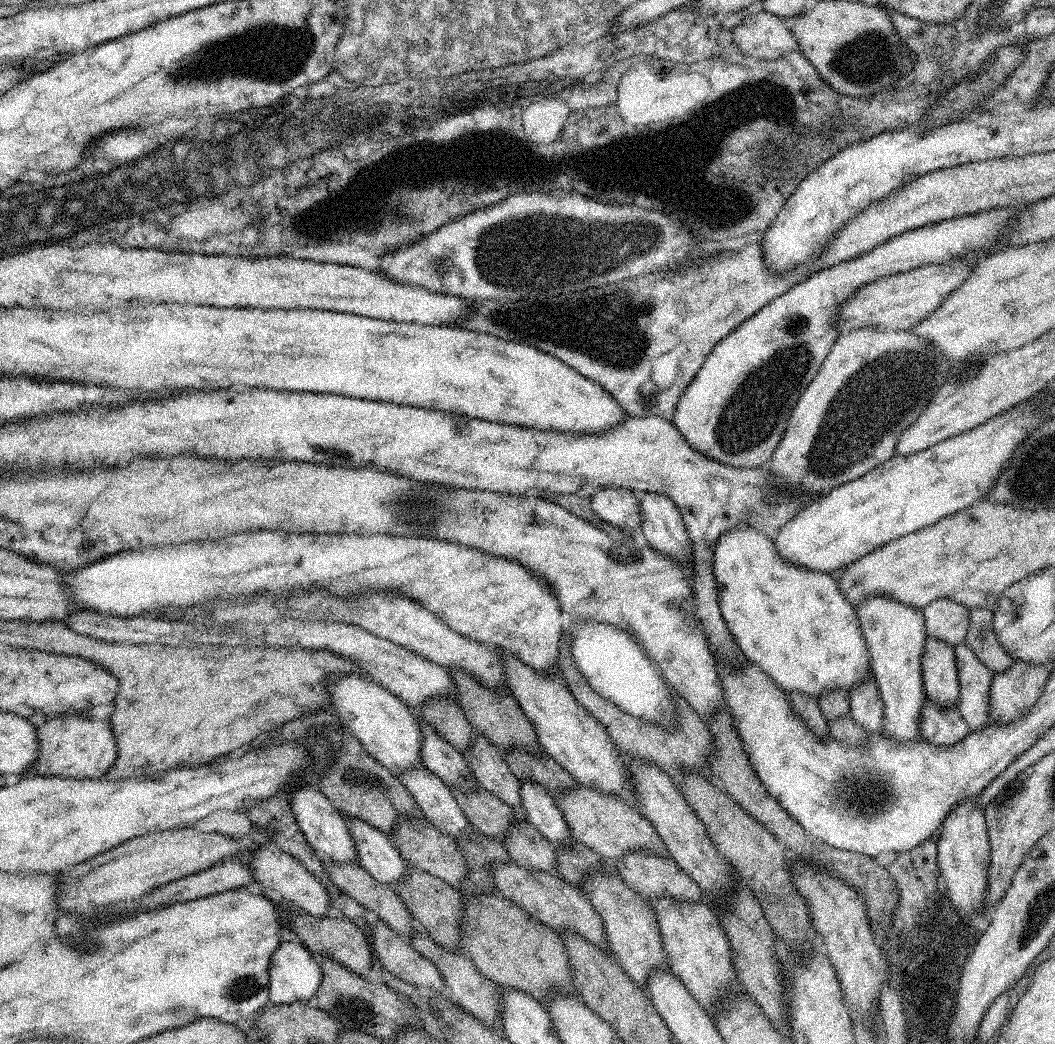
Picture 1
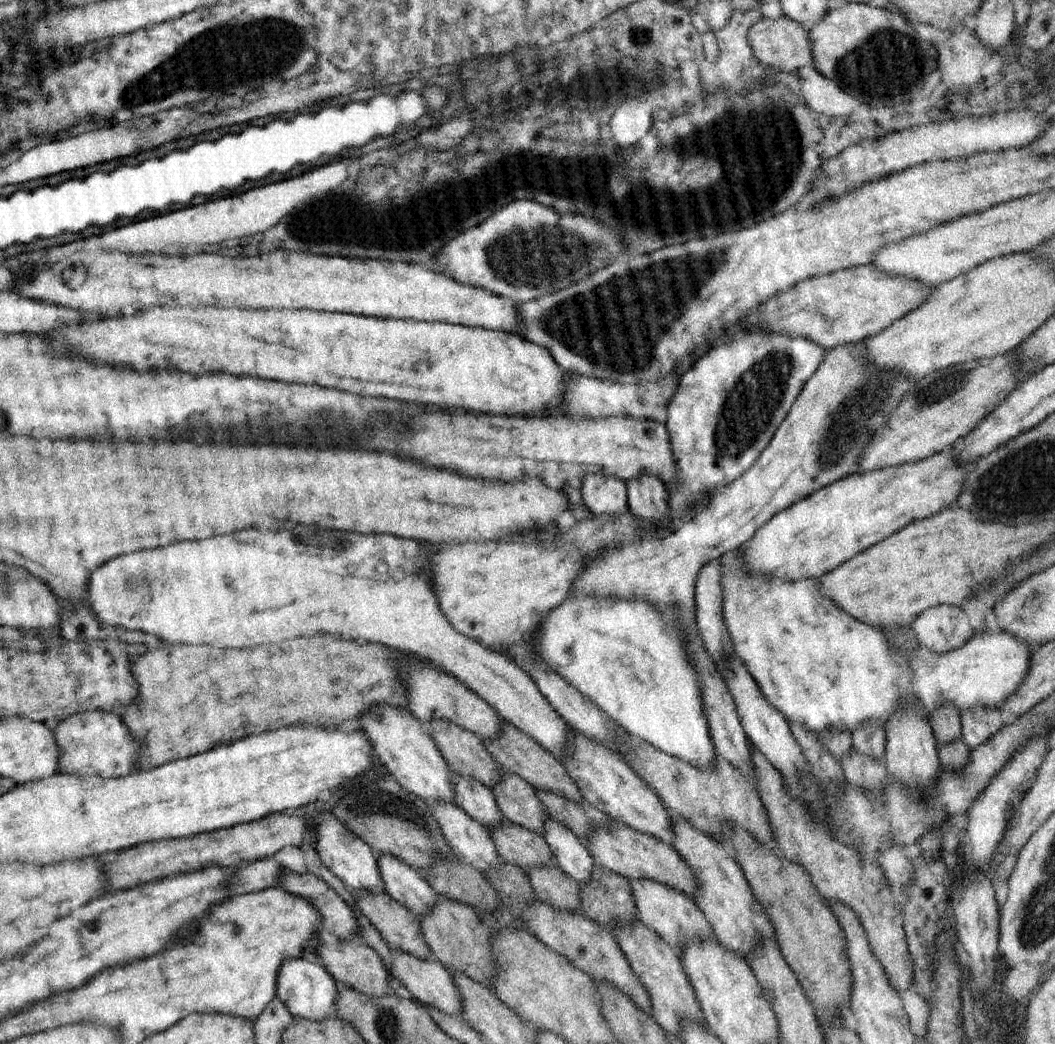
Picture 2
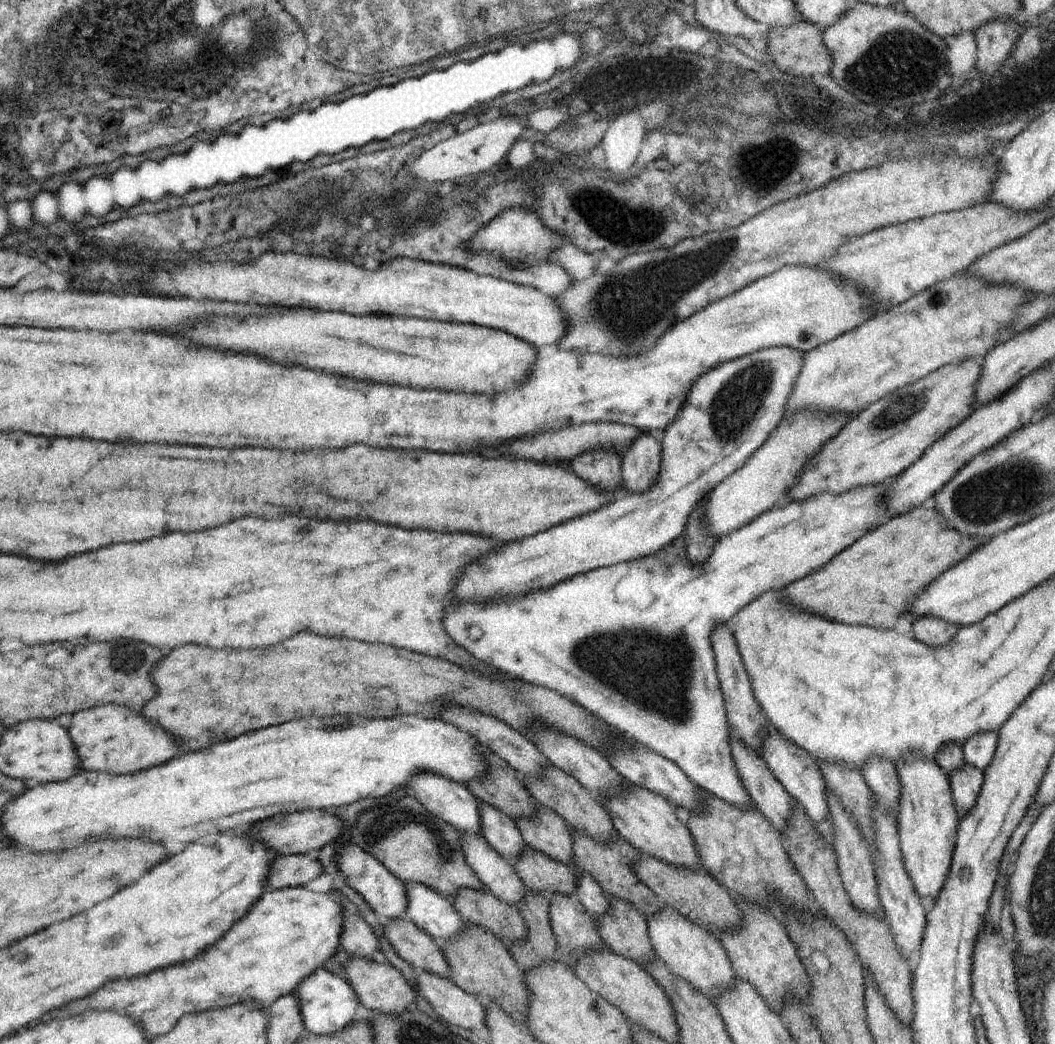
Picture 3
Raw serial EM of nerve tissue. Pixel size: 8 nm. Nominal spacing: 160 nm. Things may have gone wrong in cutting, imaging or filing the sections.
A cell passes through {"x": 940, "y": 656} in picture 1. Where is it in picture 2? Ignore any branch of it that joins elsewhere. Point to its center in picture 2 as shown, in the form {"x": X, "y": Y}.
{"x": 946, "y": 724}

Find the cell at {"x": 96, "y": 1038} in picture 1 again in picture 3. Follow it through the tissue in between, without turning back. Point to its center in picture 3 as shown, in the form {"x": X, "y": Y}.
{"x": 290, "y": 933}

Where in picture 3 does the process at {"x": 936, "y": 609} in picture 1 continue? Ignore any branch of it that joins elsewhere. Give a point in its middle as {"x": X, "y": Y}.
{"x": 933, "y": 631}

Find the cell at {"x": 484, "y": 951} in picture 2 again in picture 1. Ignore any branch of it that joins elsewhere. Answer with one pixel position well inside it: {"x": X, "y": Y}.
{"x": 437, "y": 907}

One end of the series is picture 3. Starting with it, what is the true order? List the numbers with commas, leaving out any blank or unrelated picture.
3, 2, 1

